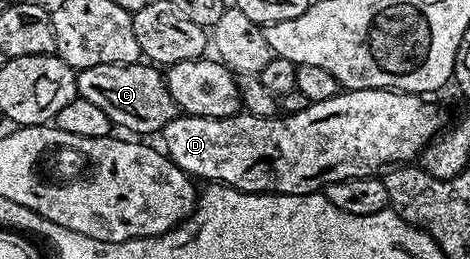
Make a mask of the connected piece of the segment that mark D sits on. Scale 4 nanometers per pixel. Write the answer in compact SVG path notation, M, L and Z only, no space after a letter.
M370 87L367 89L359 89L358 91L345 89L327 101L310 103L307 109L303 109L303 113L295 113L294 115L278 113L271 119L253 116L248 113L238 113L231 117L223 117L222 119L181 113L160 131L159 139L165 142L165 144L163 144L163 150L165 154L168 155L170 161L175 165L179 165L179 169L183 169L186 175L196 177L198 180L201 178L205 179L204 181L224 183L225 186L234 187L240 191L256 191L267 195L311 195L320 192L329 183L334 183L335 181L347 181L351 177L376 176L378 173L384 172L387 165L412 164L414 160L420 156L421 150L424 149L432 139L436 139L443 130L441 111L435 104L428 103L429 101L428 98L419 95L411 95L407 91L388 91L387 89L371 89Z

